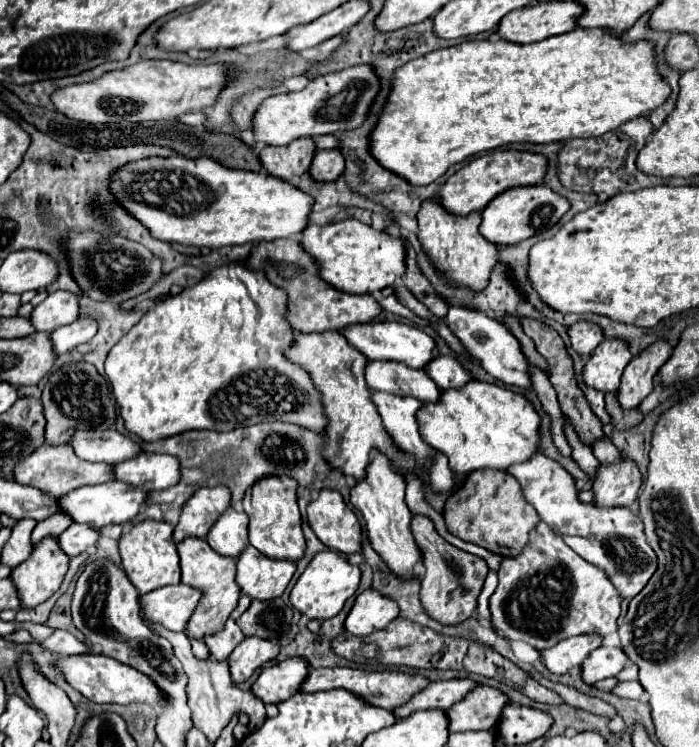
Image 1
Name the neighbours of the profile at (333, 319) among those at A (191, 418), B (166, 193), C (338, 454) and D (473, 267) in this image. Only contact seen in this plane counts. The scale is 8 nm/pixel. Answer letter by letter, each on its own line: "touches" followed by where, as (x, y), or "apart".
A: touches (279, 287)
B: touches (278, 239)
C: touches (319, 332)
D: apart

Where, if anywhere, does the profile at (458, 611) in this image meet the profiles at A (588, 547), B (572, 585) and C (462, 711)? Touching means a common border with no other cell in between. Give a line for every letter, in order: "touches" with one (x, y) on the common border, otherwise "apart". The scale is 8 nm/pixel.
A: apart
B: touches (481, 588)
C: apart

